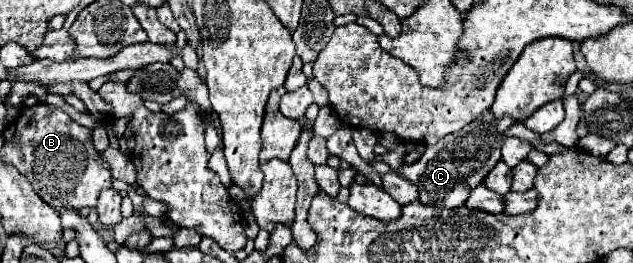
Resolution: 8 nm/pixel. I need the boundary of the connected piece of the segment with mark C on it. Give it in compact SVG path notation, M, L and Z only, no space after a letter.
M490 110L484 112L478 120L464 126L460 132L438 140L434 146L426 146L424 156L410 166L400 168L402 176L414 182L420 190L420 202L424 206L436 208L460 208L462 202L468 198L468 192L482 184L484 176L500 162L502 144L506 138L506 130L518 124L512 116L496 118Z

